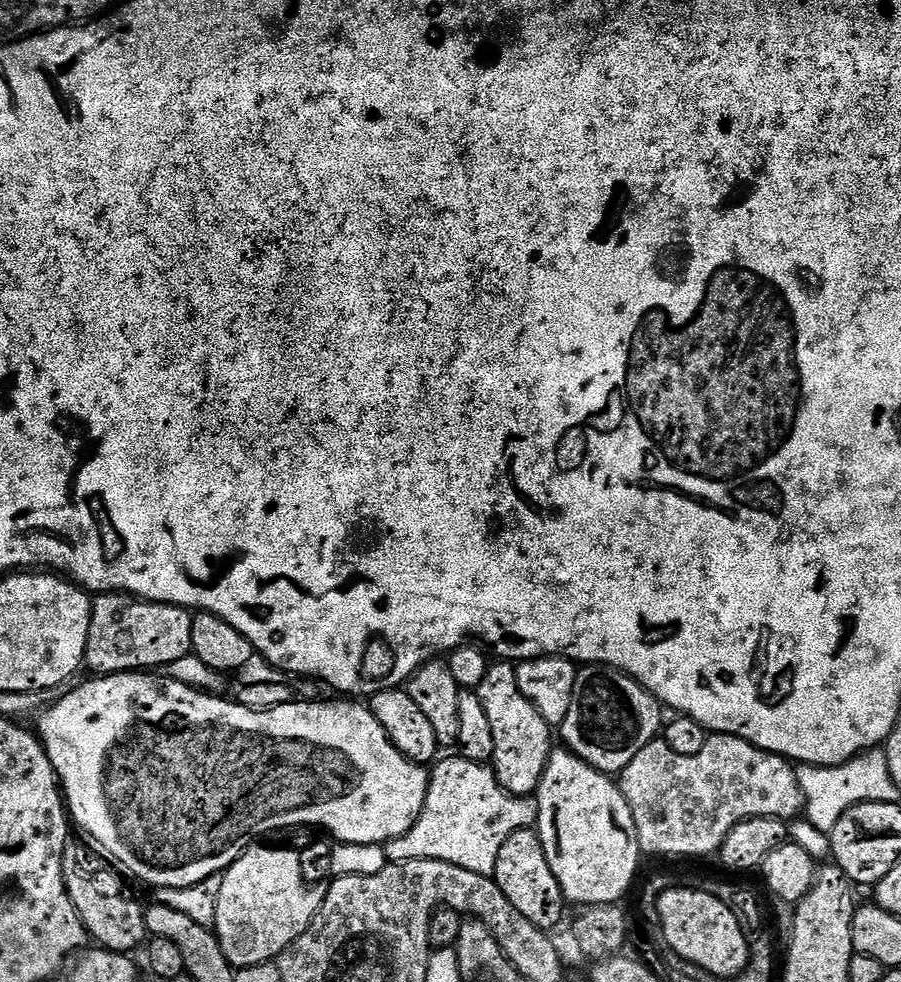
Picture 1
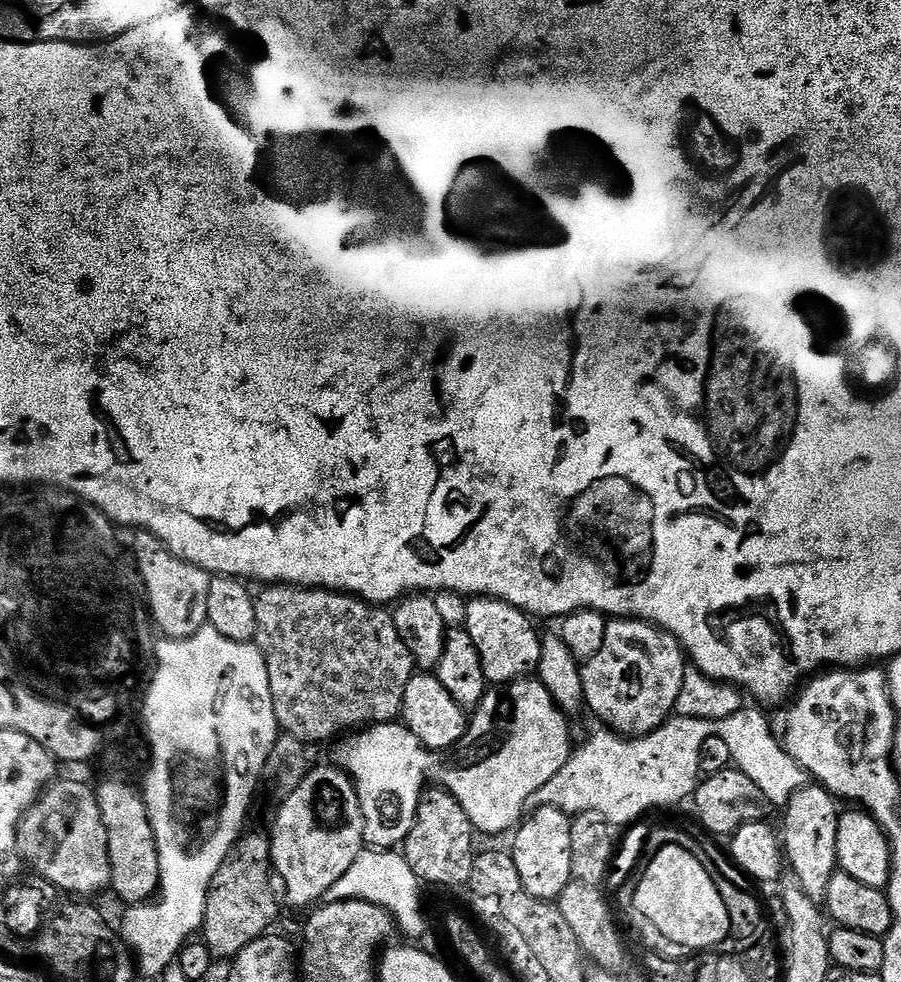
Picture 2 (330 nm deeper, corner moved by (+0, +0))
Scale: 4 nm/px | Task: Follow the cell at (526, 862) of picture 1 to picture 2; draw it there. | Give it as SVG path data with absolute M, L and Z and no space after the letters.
M538 808L531 814L532 820L525 819L514 832L516 837L510 845L514 866L518 866L518 878L522 878L522 886L526 886L531 896L556 902L559 901L562 890L573 883L570 866L572 820L569 813L560 812L557 808Z

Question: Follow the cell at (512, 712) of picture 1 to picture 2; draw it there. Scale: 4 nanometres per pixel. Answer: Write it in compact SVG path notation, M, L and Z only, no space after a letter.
M472 598L467 605L463 631L470 634L470 642L474 642L474 650L478 650L485 681L492 686L507 686L531 677L540 666L542 643L542 636L532 625L535 623L504 600Z

